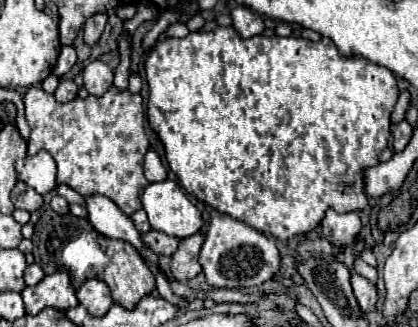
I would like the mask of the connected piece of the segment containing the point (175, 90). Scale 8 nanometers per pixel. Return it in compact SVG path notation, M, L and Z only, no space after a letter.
M216 27L208 33L190 33L184 39L164 39L160 41L146 61L146 79L150 85L150 99L148 99L148 121L152 129L158 133L160 141L166 149L168 167L176 173L182 187L196 197L198 201L210 205L218 213L226 213L238 221L248 223L256 231L264 235L272 235L276 239L292 239L296 235L304 235L314 231L328 207L336 213L350 213L350 211L364 211L368 207L368 195L364 191L362 173L368 167L380 163L380 153L388 147L390 139L390 115L394 111L398 99L398 83L390 69L382 69L362 57L344 59L340 57L338 49L328 37L320 41L308 41L302 37L250 37L242 39L234 27Z

